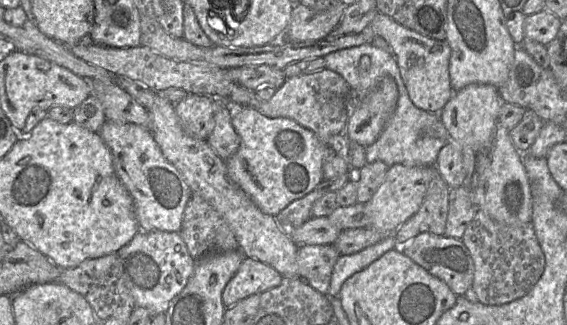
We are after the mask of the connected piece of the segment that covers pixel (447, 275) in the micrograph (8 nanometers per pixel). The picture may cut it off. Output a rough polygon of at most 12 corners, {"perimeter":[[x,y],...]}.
{"perimeter":[[423,232],[402,253],[456,296],[472,287],[461,239]]}

